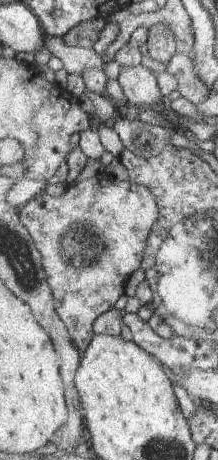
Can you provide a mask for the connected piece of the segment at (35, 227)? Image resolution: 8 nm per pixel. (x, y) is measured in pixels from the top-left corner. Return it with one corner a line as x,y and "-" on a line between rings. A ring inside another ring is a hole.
101,173
88,180
67,187
61,196
42,193
19,211
20,220
36,242
42,255
45,276
57,300
57,314
65,320
76,348
85,353
92,344
95,320
114,308
125,295
131,274
142,267
153,228
160,220
160,206
151,189
128,181
119,182

